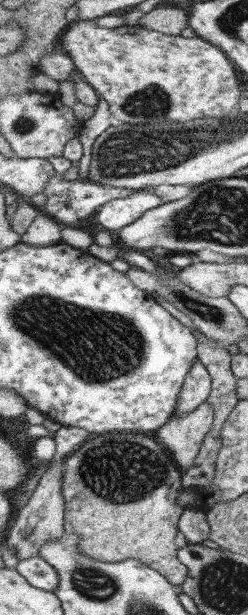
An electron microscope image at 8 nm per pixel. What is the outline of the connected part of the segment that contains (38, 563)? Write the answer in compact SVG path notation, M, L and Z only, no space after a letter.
M42 556L19 560L17 570L30 581L30 584L48 592L55 592L61 584L57 568Z

